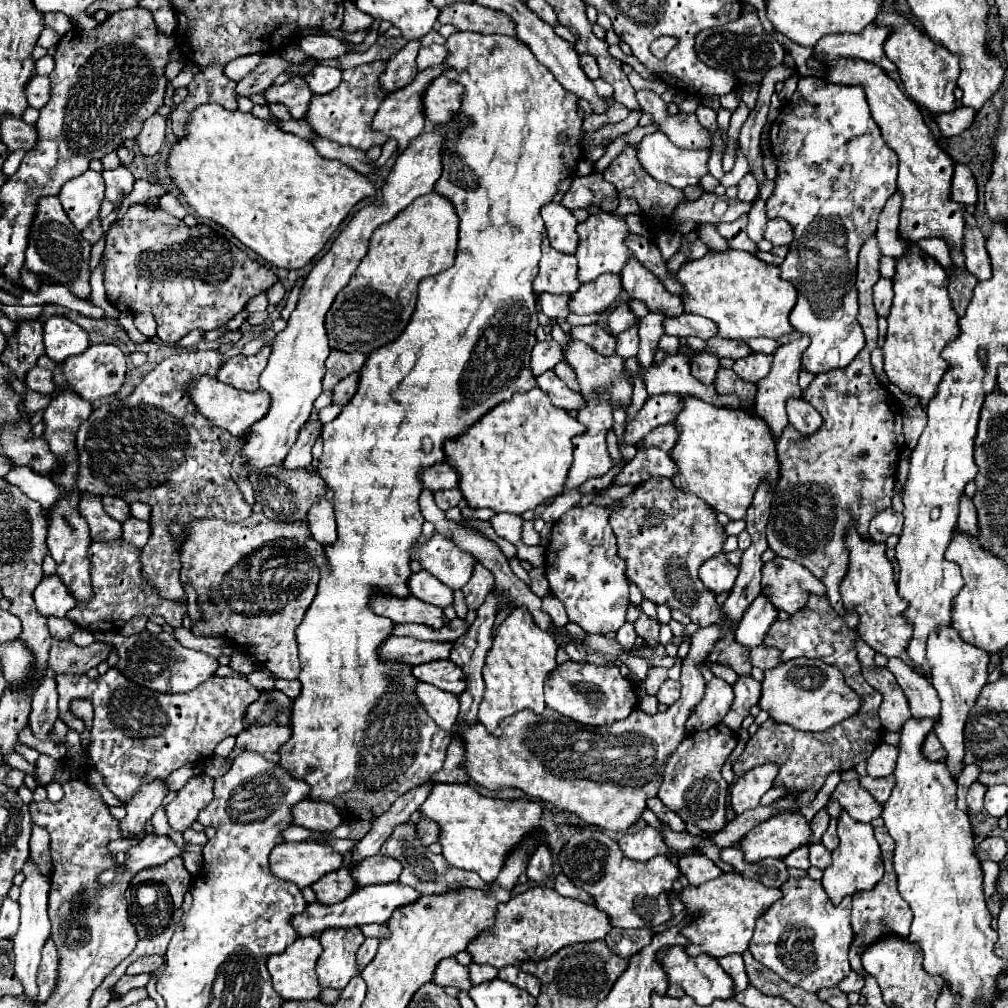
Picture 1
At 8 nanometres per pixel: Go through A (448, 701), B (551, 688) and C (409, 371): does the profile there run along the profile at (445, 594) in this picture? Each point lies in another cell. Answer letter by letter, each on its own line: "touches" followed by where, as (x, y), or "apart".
A: apart
B: apart
C: touches (406, 583)

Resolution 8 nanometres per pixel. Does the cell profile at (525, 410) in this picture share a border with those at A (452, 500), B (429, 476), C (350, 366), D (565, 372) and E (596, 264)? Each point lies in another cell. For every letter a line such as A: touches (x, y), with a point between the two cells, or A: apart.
A: touches (460, 492)
B: touches (453, 471)
C: apart
D: apart
E: apart

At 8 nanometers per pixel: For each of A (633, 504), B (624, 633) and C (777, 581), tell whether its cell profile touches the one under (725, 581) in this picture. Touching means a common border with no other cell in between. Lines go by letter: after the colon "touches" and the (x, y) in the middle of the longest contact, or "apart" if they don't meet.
A: touches (700, 578)
B: apart
C: apart

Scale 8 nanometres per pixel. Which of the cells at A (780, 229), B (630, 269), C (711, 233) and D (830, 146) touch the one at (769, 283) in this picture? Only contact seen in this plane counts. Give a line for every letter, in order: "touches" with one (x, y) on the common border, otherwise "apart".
A: apart
B: touches (681, 303)
C: touches (719, 251)
D: touches (795, 300)

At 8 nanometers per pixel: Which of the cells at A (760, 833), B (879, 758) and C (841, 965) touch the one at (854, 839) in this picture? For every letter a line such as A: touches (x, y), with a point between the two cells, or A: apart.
A: apart
B: apart
C: touches (831, 898)

